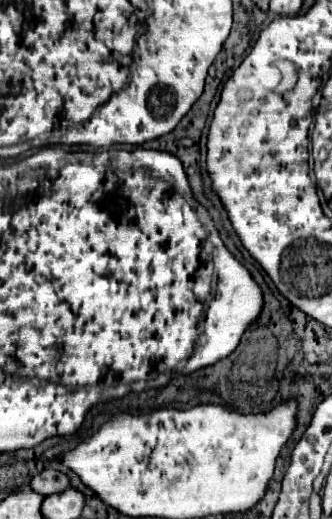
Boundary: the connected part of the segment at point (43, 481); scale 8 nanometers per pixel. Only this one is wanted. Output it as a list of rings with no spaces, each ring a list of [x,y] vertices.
[[[44,469],[42,473],[36,473],[30,481],[30,487],[40,493],[40,495],[52,495],[52,493],[58,493],[58,491],[64,491],[68,485],[68,477],[60,471],[54,471],[54,469]]]

